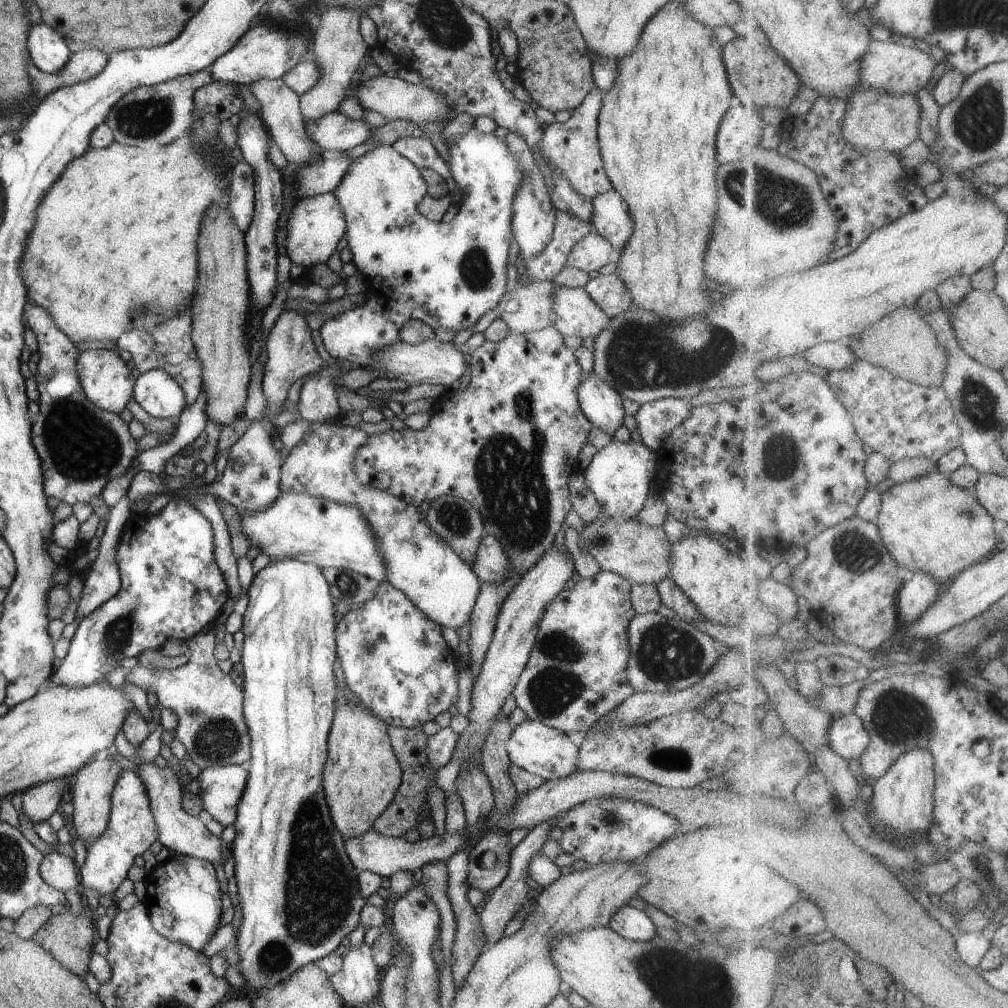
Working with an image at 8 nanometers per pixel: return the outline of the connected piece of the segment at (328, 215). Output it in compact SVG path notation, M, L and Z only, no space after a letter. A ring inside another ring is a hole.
M333 192L323 193L314 197L298 200L290 212L290 220L286 227L286 251L293 264L298 264L306 270L326 264L336 252L338 243L347 230L342 208Z

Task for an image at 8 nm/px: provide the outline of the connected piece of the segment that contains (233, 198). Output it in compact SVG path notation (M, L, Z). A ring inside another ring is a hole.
M236 159L231 168L229 202L226 208L234 224L246 233L253 222L255 212L254 168L244 160Z

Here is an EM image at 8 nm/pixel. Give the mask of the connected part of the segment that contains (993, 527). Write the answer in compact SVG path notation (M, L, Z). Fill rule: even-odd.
M941 471L914 478L903 484L897 483L892 490L882 493L882 498L884 504L879 526L884 542L897 562L910 571L928 572L940 583L950 585L964 570L984 560L990 552L994 552L1000 546L997 521L977 498L976 493L957 486L952 482L950 475Z

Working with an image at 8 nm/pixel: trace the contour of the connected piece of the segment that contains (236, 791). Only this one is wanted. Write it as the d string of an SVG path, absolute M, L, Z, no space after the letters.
M227 765L207 767L194 780L203 809L222 827L234 825L247 778L247 765Z

